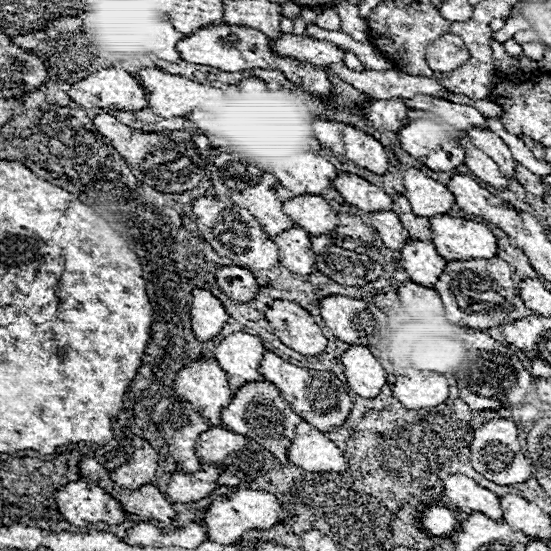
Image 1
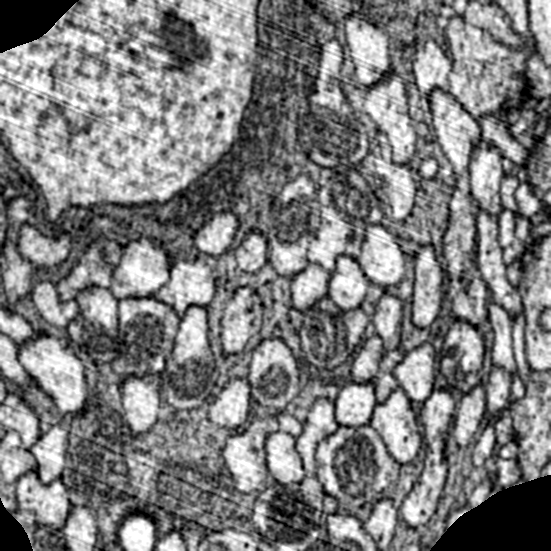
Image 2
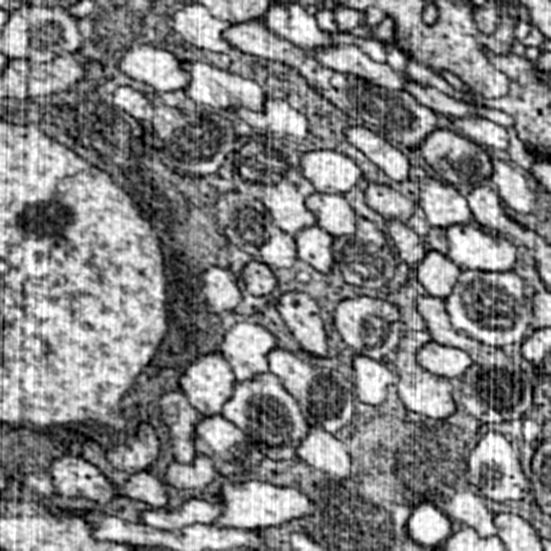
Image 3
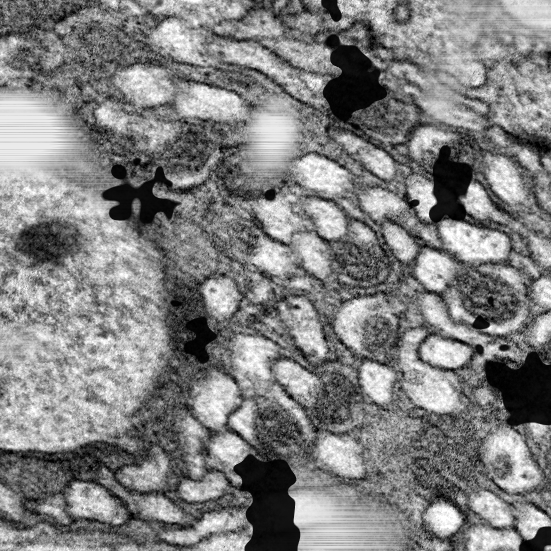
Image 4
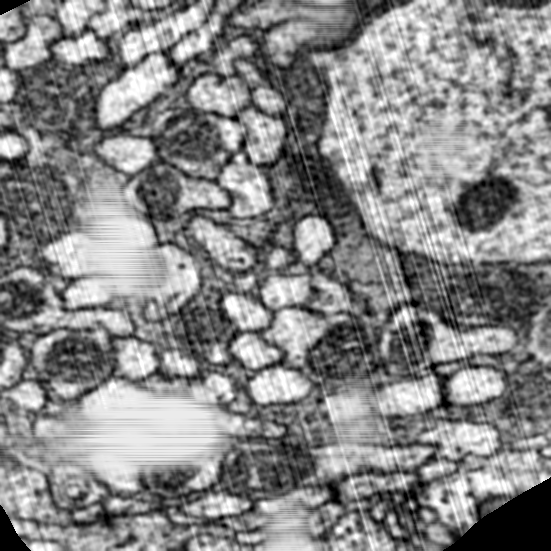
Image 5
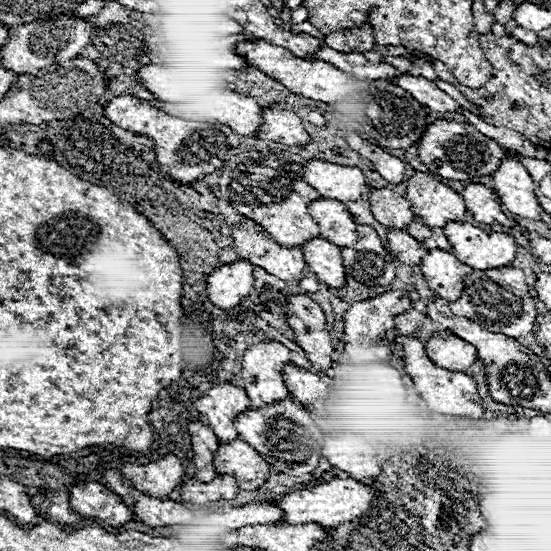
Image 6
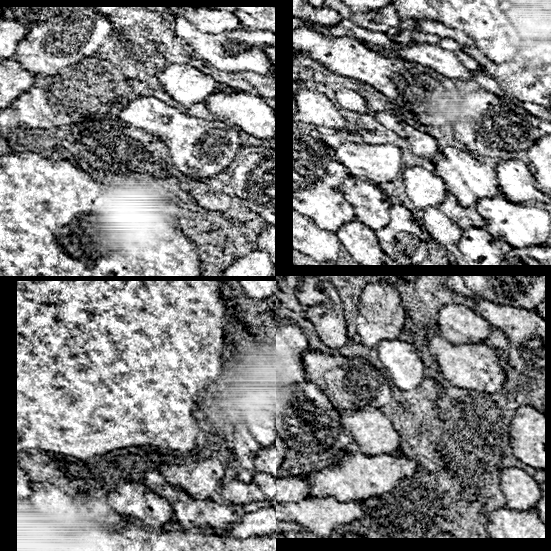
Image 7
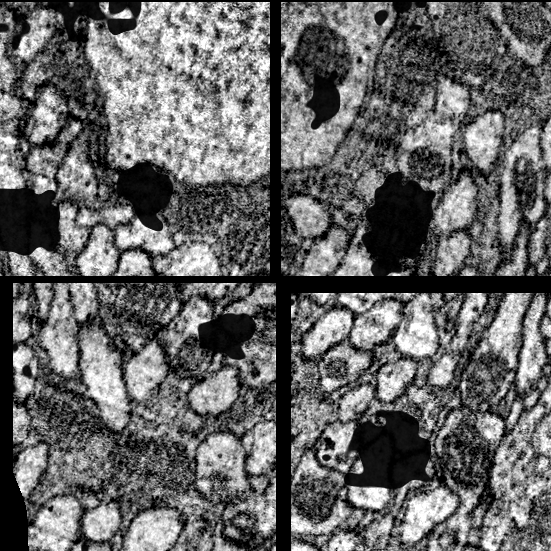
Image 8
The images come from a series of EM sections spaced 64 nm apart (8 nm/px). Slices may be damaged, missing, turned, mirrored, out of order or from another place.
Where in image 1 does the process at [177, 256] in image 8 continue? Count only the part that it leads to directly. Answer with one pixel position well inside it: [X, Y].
[240, 354]

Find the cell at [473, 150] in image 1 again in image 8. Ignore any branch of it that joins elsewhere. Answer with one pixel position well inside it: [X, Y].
[424, 509]

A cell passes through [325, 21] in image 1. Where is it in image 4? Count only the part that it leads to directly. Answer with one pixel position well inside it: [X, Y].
[310, 22]

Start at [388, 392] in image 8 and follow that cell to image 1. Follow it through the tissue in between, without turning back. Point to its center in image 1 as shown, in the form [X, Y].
[358, 193]

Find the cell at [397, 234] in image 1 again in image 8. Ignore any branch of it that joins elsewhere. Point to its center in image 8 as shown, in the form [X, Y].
[351, 406]

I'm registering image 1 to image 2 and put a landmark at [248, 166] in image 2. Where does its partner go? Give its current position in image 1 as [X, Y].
[166, 248]

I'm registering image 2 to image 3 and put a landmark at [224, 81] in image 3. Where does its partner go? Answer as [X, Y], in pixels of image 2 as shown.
[401, 125]

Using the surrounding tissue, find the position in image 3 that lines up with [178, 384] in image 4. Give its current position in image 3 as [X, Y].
[176, 368]

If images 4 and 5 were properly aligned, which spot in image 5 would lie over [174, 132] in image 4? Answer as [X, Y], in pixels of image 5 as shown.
[434, 352]

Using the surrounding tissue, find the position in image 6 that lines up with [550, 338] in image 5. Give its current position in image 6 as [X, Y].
[66, 88]

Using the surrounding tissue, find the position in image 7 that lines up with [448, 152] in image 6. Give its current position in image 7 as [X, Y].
[476, 128]

